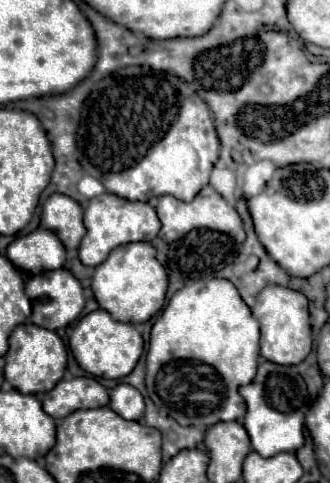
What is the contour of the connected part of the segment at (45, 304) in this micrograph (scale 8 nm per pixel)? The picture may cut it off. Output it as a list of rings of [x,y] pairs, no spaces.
[[[59,268],[59,270],[53,270],[53,272],[41,272],[41,274],[33,276],[25,284],[25,294],[31,300],[31,308],[33,308],[31,320],[33,320],[33,324],[37,324],[41,328],[49,328],[49,330],[57,330],[57,328],[71,324],[85,308],[83,286],[79,284],[79,280],[67,268]]]

